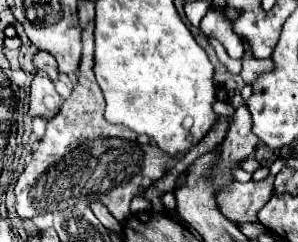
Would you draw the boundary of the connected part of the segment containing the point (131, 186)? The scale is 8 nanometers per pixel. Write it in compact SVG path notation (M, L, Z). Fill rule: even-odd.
M94 24L84 28L82 32L82 62L80 62L80 74L78 84L74 86L70 98L64 100L62 110L48 122L46 134L38 144L38 150L32 152L32 160L26 164L24 172L20 174L16 182L16 212L22 220L34 218L42 212L54 212L54 210L66 210L68 204L90 204L90 202L102 202L110 214L124 222L130 216L130 202L136 194L146 190L152 182L160 180L166 174L166 164L172 160L166 152L162 152L156 144L140 144L136 132L124 126L114 126L104 120L104 96L100 86L96 84L92 66L92 54L94 54Z

